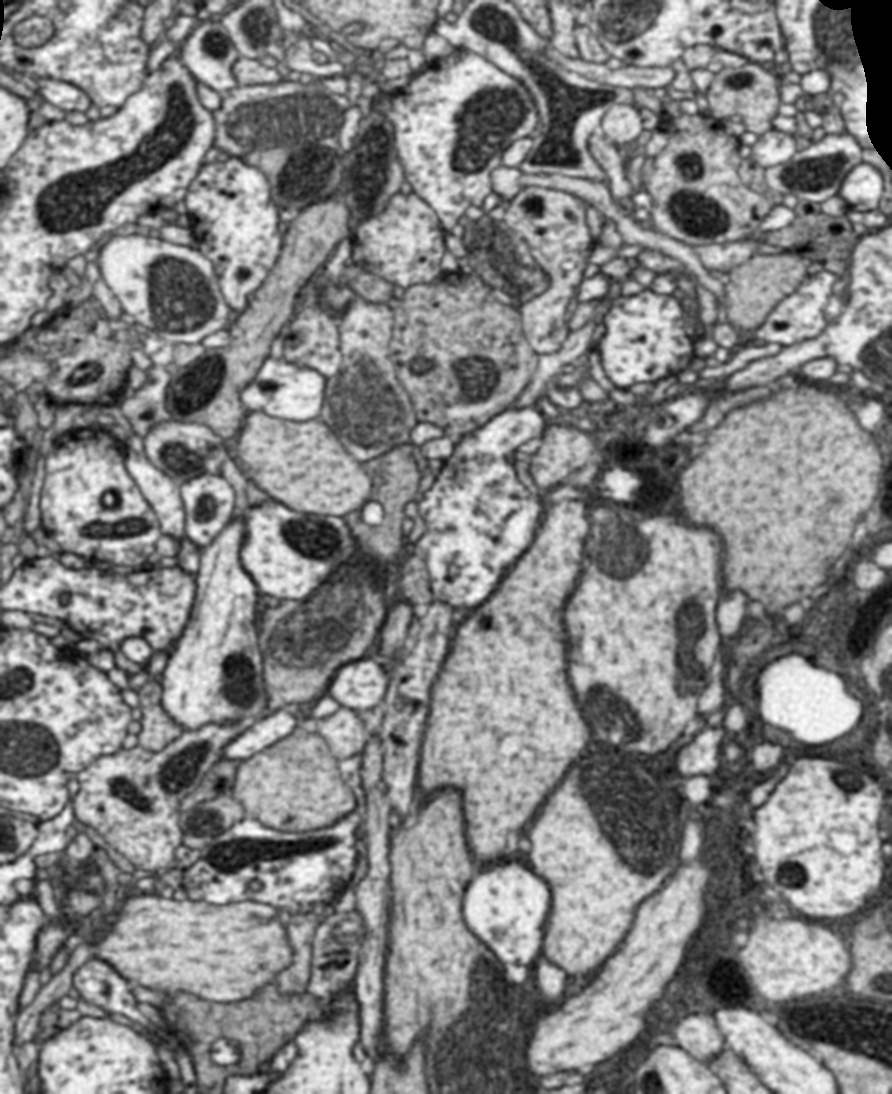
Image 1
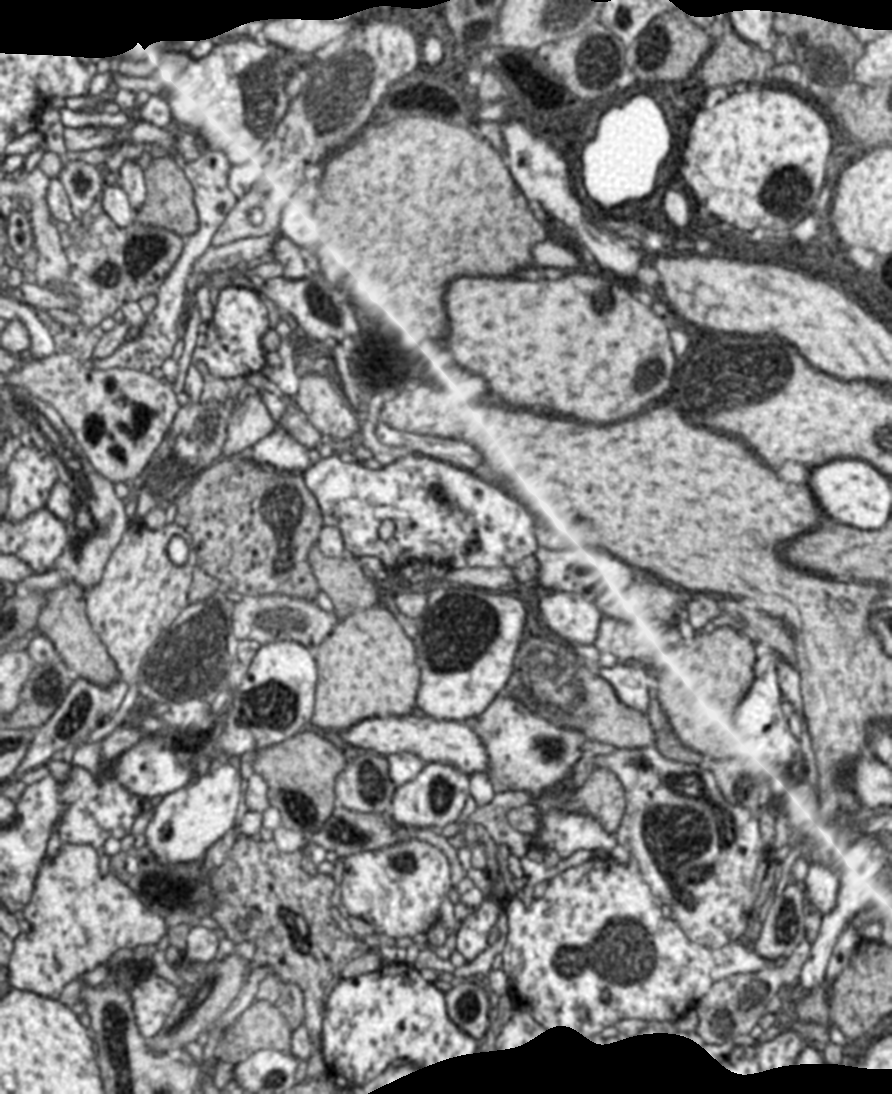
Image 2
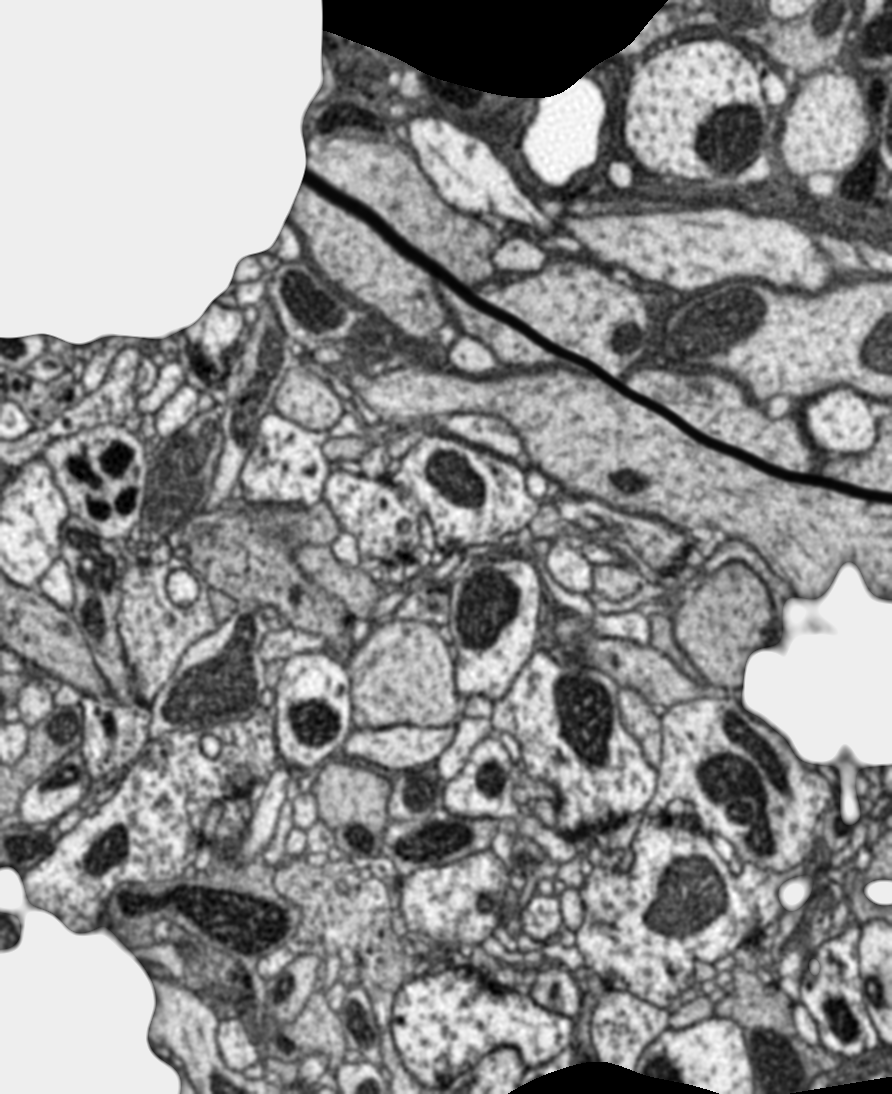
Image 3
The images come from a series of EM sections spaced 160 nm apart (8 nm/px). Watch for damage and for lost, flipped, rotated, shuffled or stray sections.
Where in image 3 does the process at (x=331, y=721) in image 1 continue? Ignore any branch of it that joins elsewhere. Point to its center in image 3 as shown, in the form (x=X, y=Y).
(x=611, y=580)

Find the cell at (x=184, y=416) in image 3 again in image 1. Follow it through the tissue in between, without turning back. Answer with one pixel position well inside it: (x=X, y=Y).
(x=646, y=340)

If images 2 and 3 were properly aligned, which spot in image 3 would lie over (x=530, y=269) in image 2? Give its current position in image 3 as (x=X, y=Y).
(x=480, y=277)

